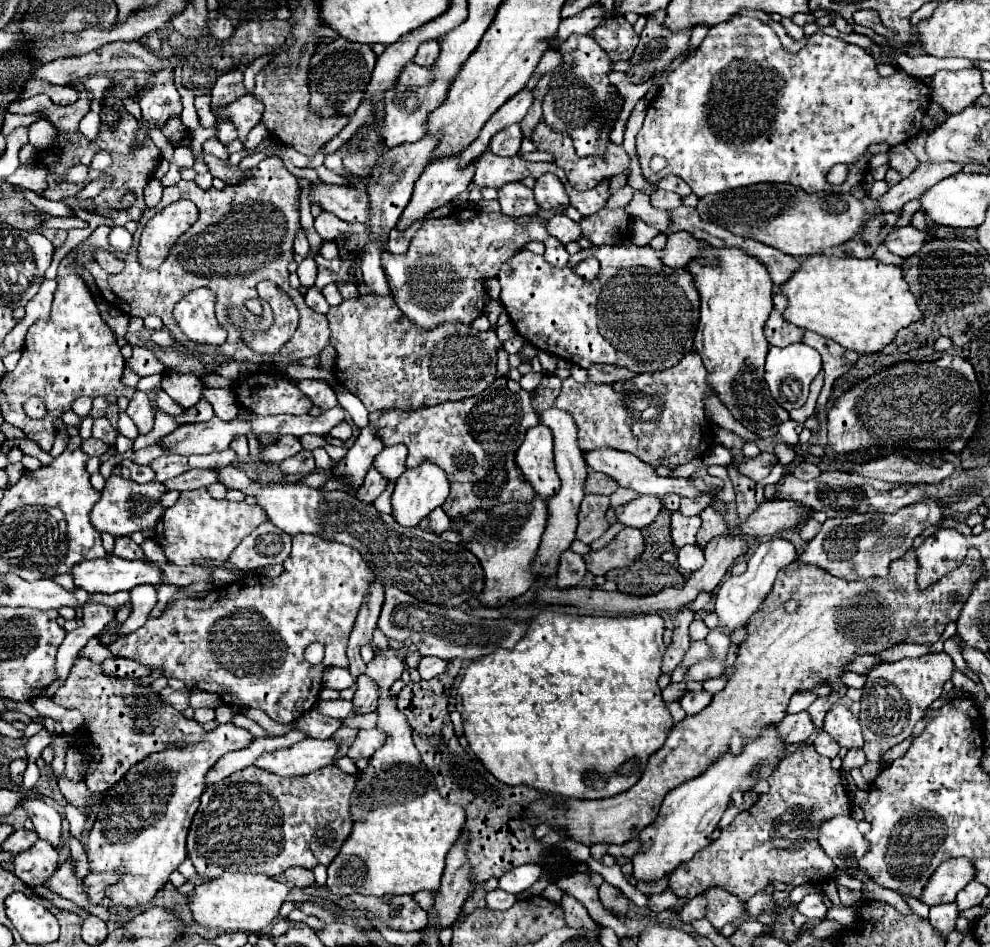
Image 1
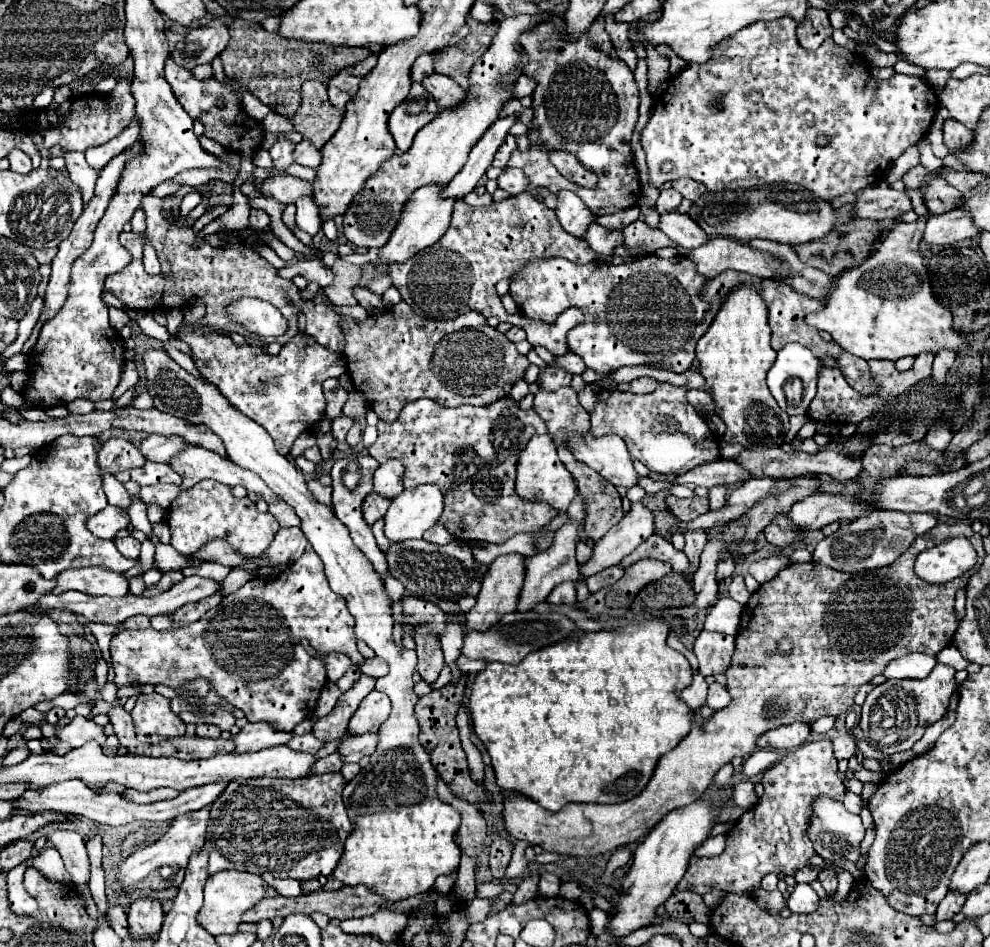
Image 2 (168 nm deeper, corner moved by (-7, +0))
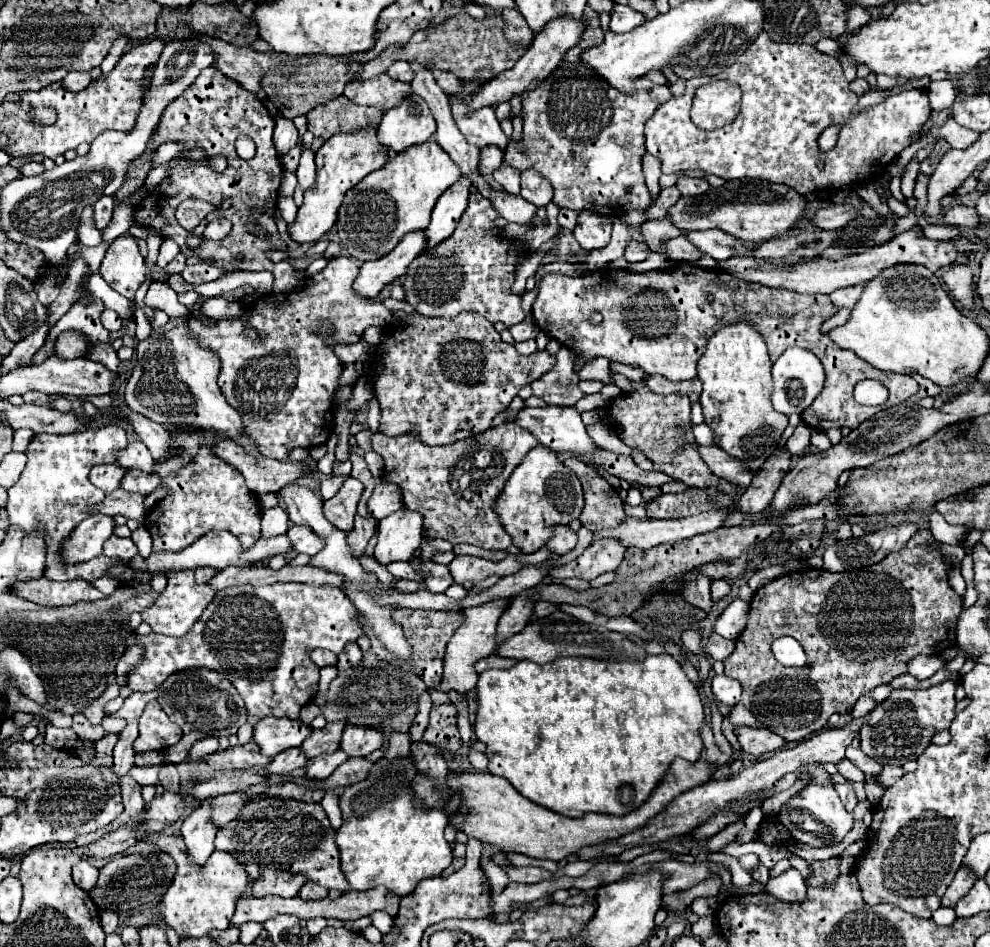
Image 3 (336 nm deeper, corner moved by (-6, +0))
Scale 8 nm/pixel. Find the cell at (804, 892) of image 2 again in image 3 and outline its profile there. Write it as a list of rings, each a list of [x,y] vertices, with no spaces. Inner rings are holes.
[[[788,868],[768,880],[766,892],[784,902],[800,902],[806,896],[806,882],[796,868]]]

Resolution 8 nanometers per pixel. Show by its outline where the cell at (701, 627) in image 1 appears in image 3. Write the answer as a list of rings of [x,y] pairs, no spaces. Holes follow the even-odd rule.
[[[736,598],[724,612],[722,616],[716,620],[716,632],[724,638],[732,638],[736,640],[744,628],[746,628],[746,620],[748,620],[748,608],[750,604]]]

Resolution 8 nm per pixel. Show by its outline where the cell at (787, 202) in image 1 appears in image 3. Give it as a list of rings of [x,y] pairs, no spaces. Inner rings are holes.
[[[728,180],[718,188],[702,196],[680,198],[674,208],[670,208],[668,218],[682,232],[720,228],[744,242],[762,244],[774,236],[786,234],[800,218],[806,208],[806,198],[784,184],[772,184],[762,180]]]

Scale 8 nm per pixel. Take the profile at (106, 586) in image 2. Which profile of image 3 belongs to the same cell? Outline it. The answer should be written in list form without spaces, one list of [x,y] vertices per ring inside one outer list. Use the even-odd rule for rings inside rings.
[[[46,576],[28,580],[26,584],[18,584],[18,588],[14,588],[14,594],[42,606],[70,606],[82,600],[98,600],[104,596],[86,580],[54,582]]]

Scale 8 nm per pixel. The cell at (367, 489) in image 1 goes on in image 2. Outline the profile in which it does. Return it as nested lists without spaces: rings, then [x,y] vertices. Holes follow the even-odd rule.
[[[371,492],[363,500],[363,518],[365,518],[365,522],[371,526],[375,520],[385,516],[387,508],[389,508],[389,500],[385,496],[379,496],[377,492]]]

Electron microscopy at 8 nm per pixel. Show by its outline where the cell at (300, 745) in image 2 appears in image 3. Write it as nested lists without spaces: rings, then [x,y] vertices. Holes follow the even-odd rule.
[[[288,748],[286,752],[280,752],[274,756],[274,760],[266,766],[266,776],[280,776],[288,774],[296,768],[302,768],[306,764],[306,756],[300,748]]]

